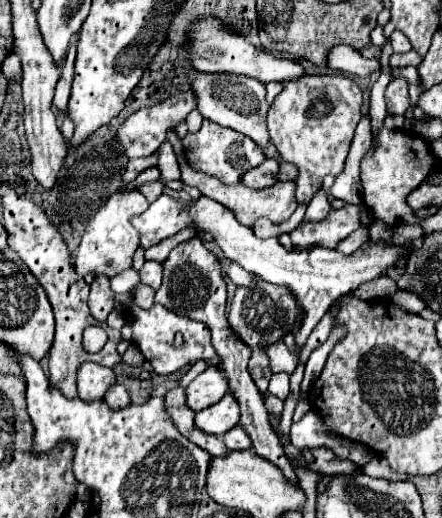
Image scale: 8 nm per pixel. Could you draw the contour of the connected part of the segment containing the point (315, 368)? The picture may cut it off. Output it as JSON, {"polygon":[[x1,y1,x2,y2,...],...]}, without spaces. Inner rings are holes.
{"polygon":[[337,327,337,329,331,329,331,335,329,335,329,339,321,345,321,347,317,347,313,353,311,353,311,357,309,357,309,361,307,361,307,367,305,367,305,377,303,377,303,383,301,383,301,389,303,389,303,393,309,393,309,389,311,389,311,385,313,385,313,381,321,375,321,369,325,367,325,361,327,361,327,357,329,357,329,353,331,353,331,349,337,345,337,341,339,339,343,339,347,335,347,329,345,327]]}

